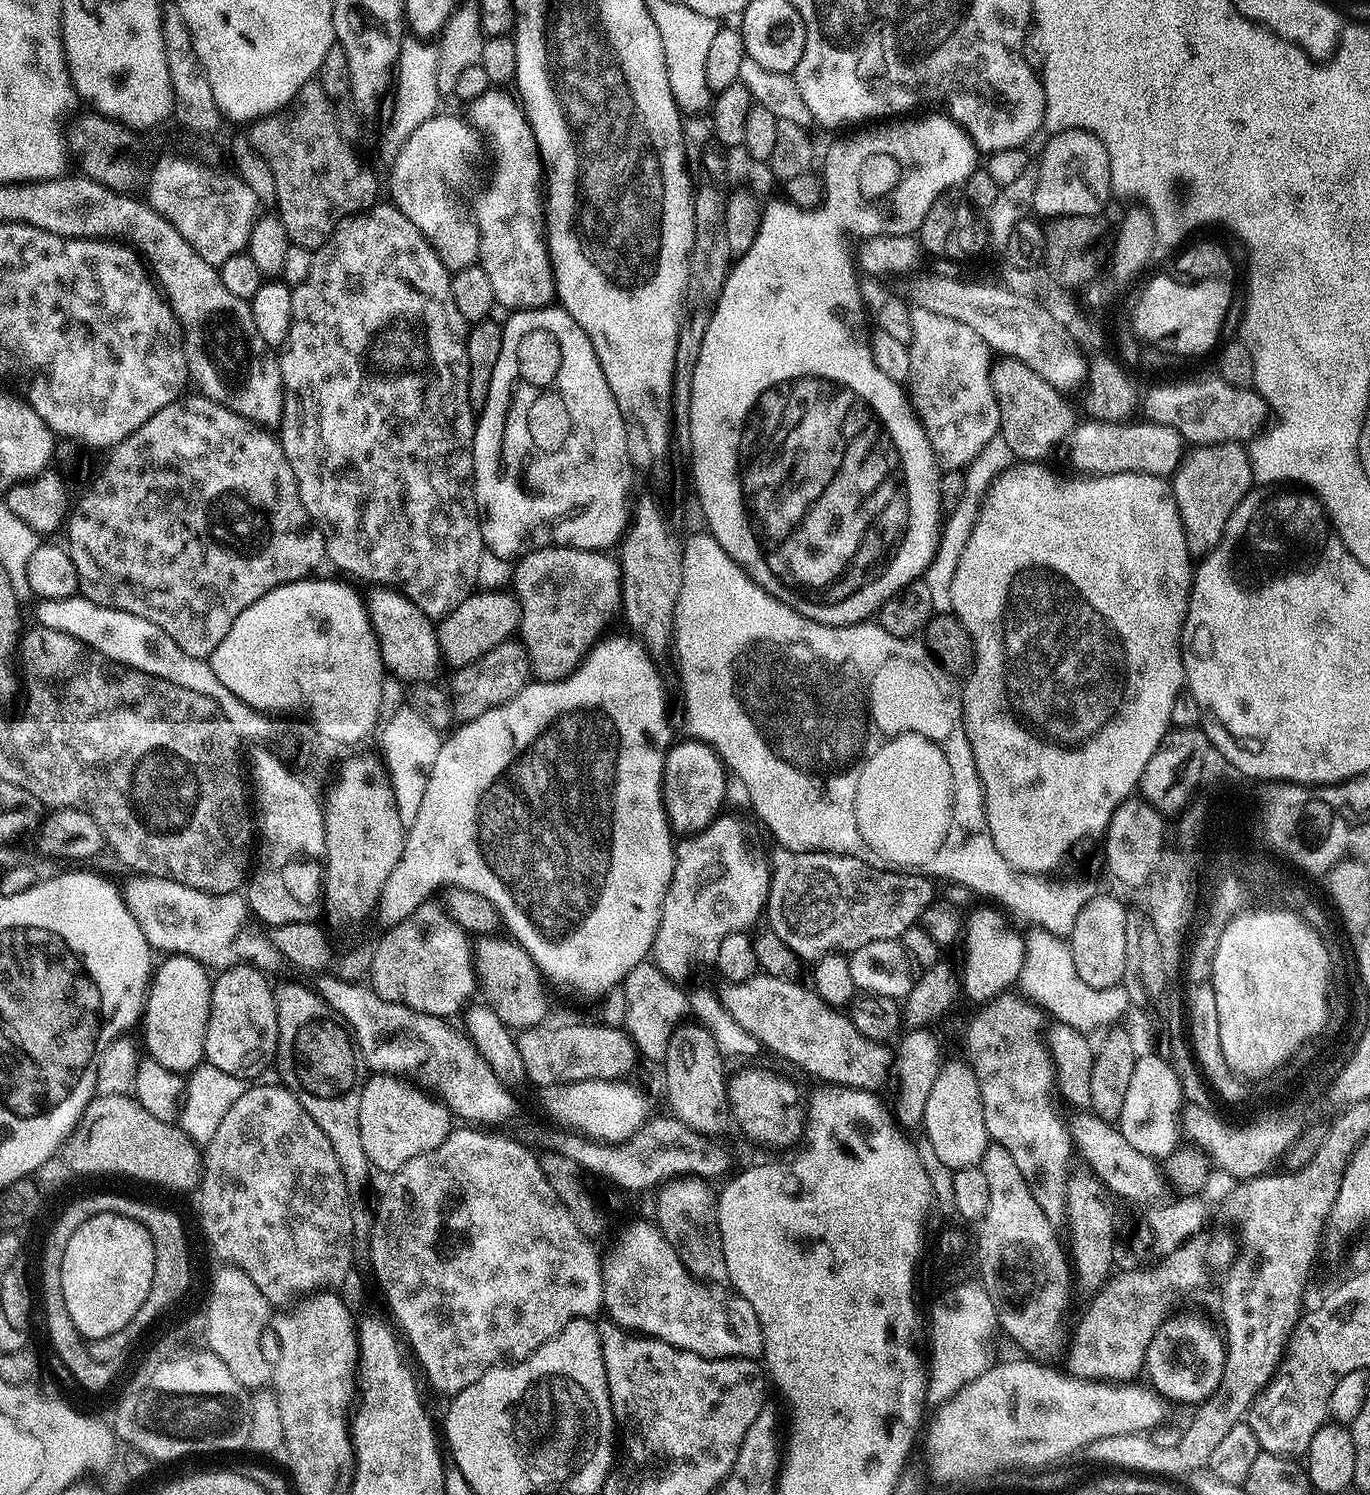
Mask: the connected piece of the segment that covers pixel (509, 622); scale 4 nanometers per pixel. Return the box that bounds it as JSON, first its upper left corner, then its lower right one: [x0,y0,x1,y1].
[437,590,520,669]

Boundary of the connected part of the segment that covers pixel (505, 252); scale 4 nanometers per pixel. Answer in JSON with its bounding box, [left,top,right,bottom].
[467,90,556,310]

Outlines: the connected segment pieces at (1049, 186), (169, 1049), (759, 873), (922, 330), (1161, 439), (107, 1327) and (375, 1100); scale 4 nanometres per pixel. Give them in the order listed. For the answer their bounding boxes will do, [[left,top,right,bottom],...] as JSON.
[[1031,128,1113,217],[142,954,213,1074],[651,814,770,982],[906,306,1000,470],[1071,418,1186,477],[60,1212,154,1341],[358,1074,454,1174]]

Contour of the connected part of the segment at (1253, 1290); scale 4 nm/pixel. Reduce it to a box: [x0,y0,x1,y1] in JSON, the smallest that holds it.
[1084,1278,1310,1477]

